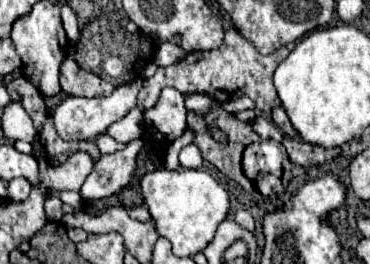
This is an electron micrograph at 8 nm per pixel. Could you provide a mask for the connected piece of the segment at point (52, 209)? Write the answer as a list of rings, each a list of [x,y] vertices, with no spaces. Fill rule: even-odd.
[[[47,198],[45,200],[45,214],[49,220],[61,220],[63,210],[61,210],[63,202],[59,198]]]

